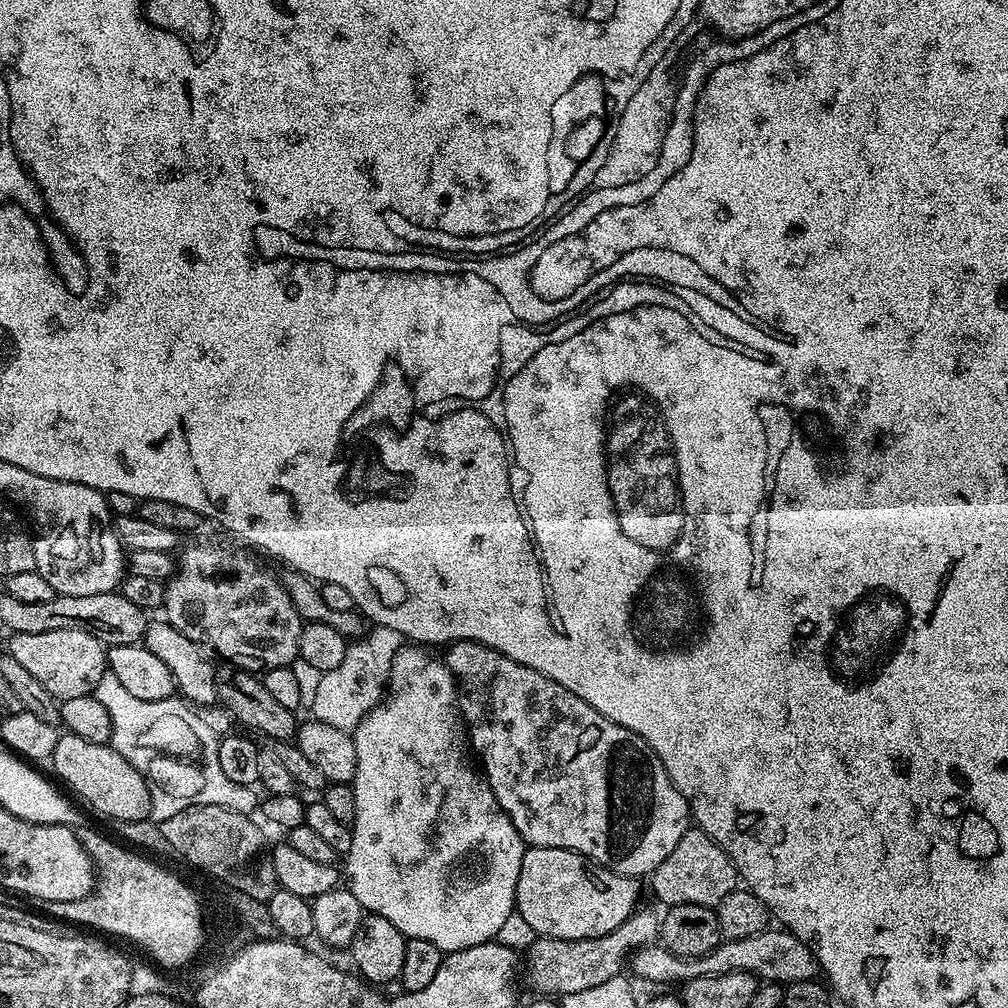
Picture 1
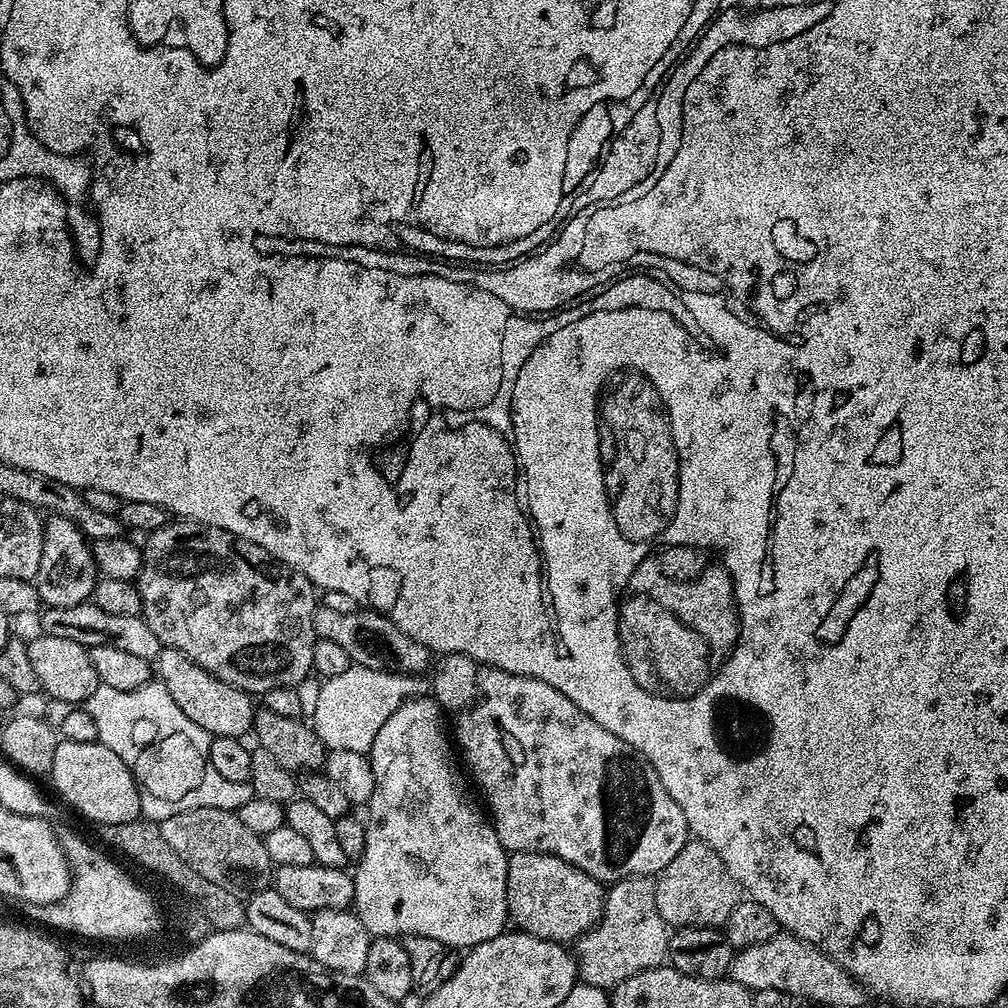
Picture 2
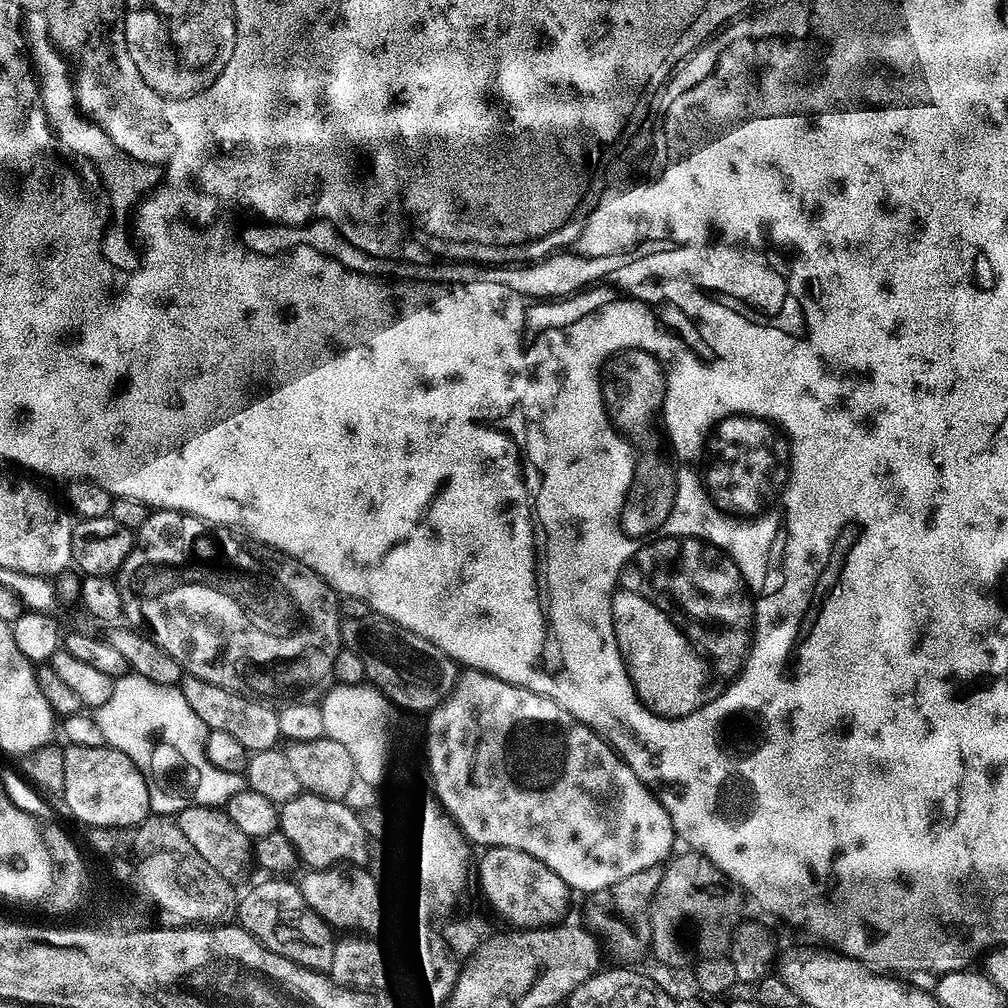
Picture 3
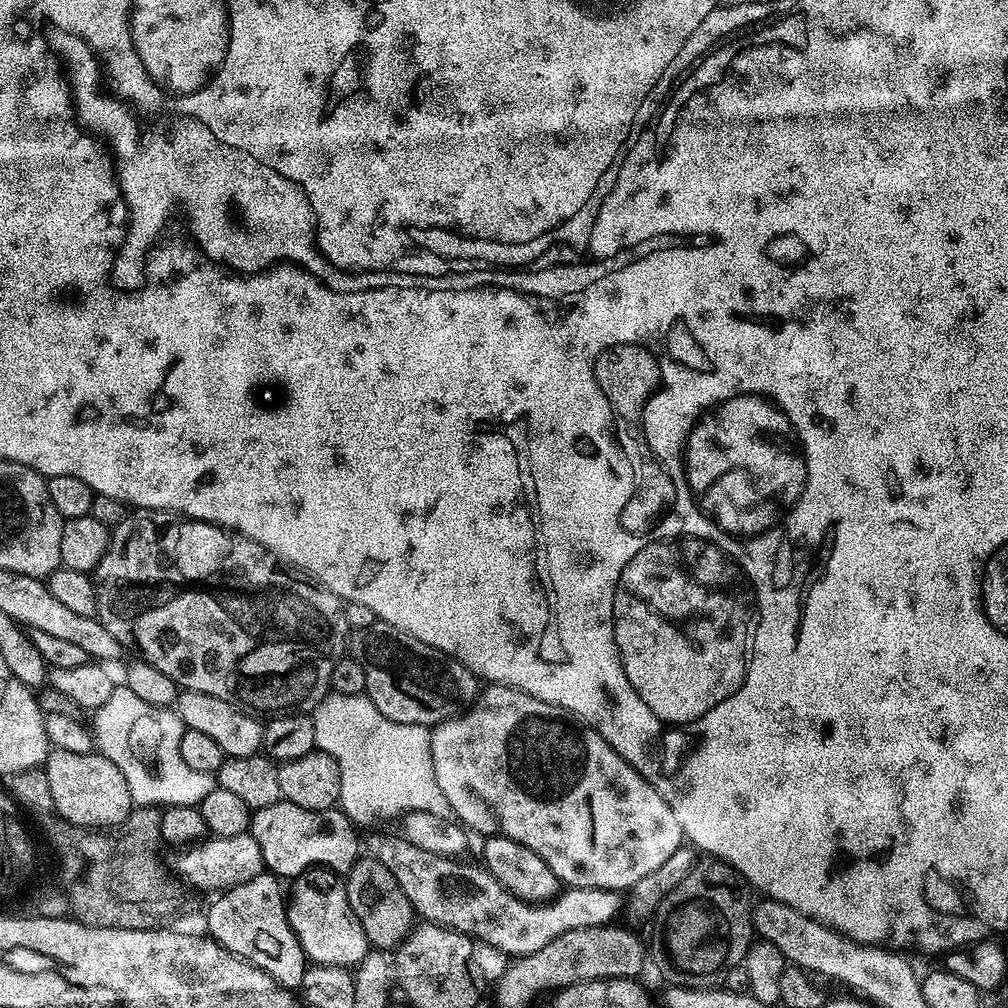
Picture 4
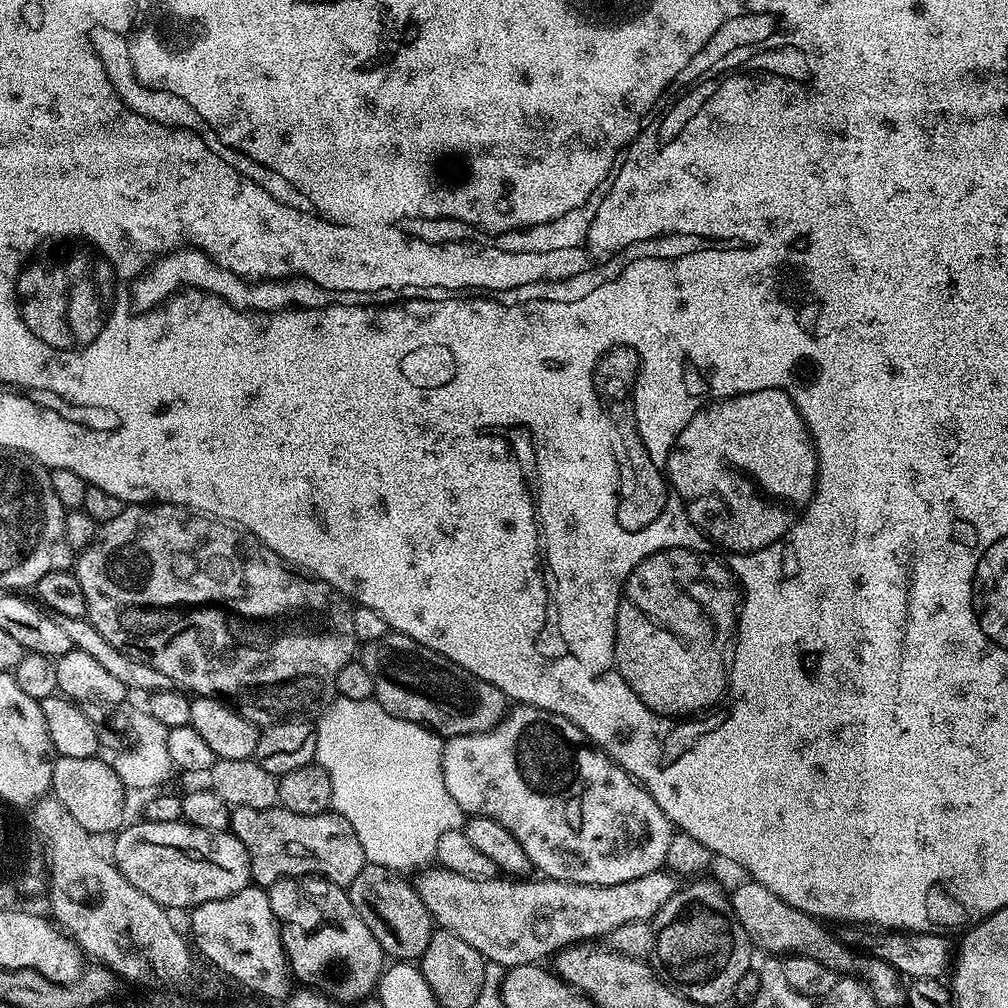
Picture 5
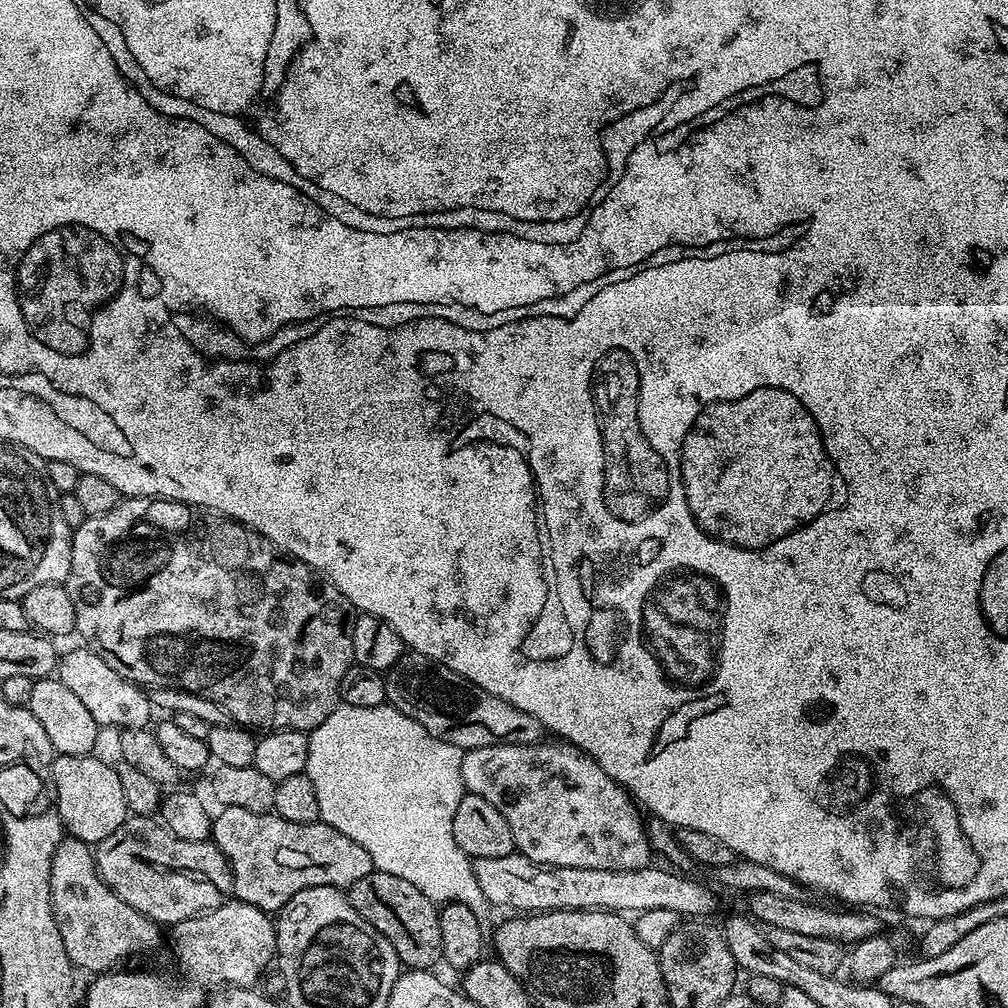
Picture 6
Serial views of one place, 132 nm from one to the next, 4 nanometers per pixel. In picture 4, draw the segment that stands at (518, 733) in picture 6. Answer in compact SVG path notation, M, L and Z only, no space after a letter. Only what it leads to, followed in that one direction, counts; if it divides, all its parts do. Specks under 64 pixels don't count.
M383 622L371 624L359 640L354 655L366 670L364 691L390 722L435 726L464 715L481 695L481 681L470 669L394 626Z

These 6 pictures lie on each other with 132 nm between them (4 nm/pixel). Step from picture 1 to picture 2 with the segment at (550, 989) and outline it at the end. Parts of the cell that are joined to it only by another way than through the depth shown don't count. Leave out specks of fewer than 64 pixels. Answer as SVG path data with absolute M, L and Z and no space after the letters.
M627 876L624 880L617 880L607 889L604 915L600 917L599 924L575 941L574 955L579 979L590 986L611 990L642 970L661 967L668 960L669 935L669 925L664 923L662 914L658 914L655 879L646 876Z

